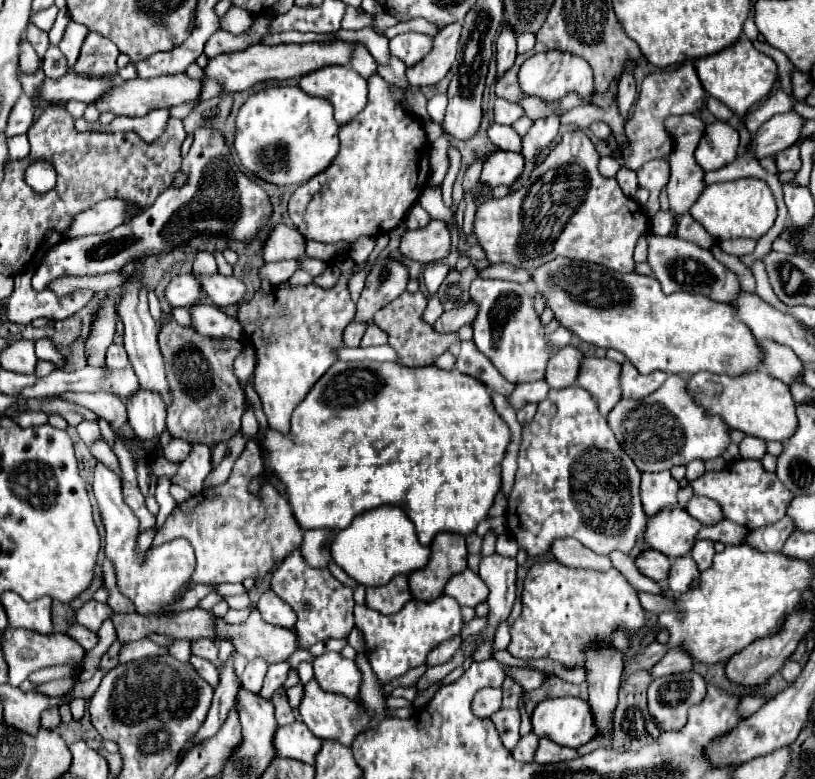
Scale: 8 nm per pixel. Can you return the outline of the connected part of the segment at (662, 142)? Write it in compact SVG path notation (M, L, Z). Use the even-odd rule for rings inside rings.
M684 62L682 66L672 70L656 70L648 74L640 86L634 112L624 126L624 134L628 140L628 144L620 148L624 166L630 170L638 170L648 160L654 160L654 158L666 160L672 150L672 140L664 128L664 120L674 114L696 114L700 112L704 102L706 102L706 90L700 84L694 62Z

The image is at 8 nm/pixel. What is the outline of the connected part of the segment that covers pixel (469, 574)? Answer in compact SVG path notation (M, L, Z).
M464 570L462 574L456 574L444 590L448 596L452 596L460 606L478 606L482 602L486 602L488 598L488 588L484 586L482 578L478 578L478 574L474 574L472 570Z

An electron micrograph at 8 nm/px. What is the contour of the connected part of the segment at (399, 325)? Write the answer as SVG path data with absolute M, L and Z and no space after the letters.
M404 292L394 302L386 304L372 318L376 326L380 326L388 334L388 344L398 352L398 362L404 366L430 366L434 358L438 358L446 348L458 340L458 334L438 334L430 324L422 322L422 312L426 308L426 296L422 292L410 294Z

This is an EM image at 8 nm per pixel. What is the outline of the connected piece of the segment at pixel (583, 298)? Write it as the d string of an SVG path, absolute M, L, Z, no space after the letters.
M556 258L538 266L532 272L532 282L560 326L588 344L622 352L640 374L662 370L686 376L706 370L738 376L762 364L758 342L748 326L734 318L732 304L714 302L700 294L664 294L654 276L620 274L606 270L606 266L594 266L594 262Z

